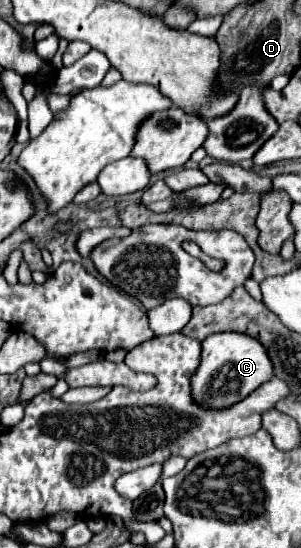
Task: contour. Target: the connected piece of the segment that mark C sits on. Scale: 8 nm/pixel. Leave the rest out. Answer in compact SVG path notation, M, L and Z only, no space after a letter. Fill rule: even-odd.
M214 333L202 341L200 365L192 375L192 399L204 409L226 409L270 379L272 363L258 341L238 333Z

